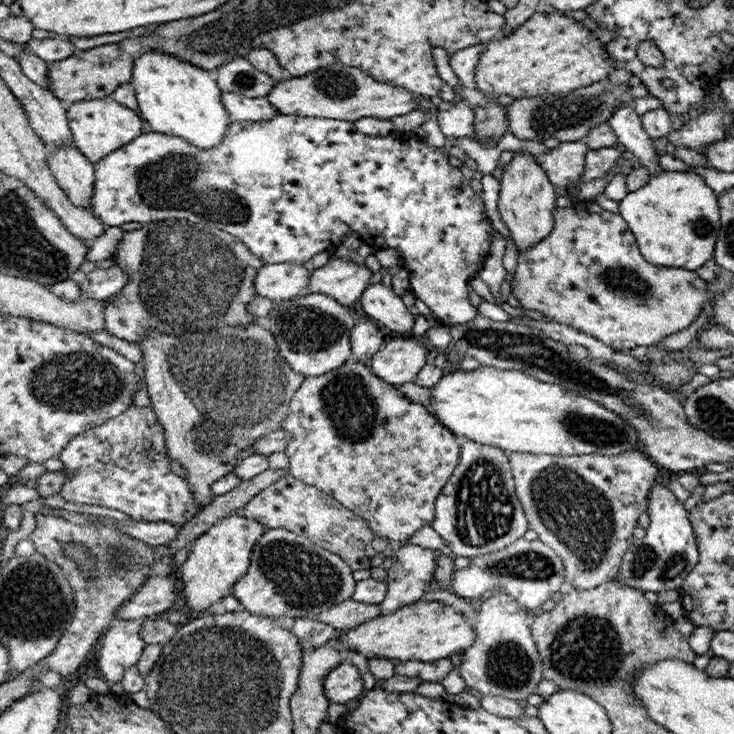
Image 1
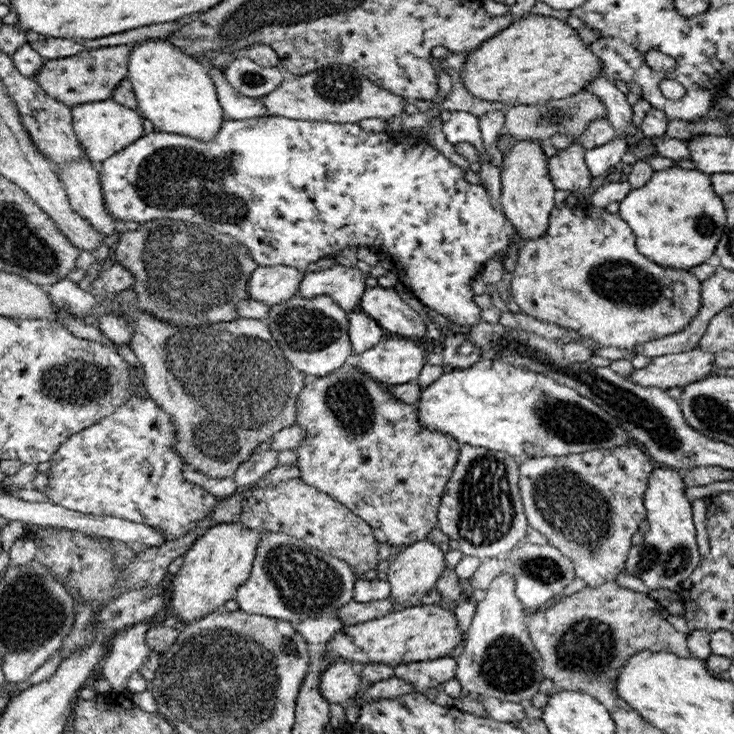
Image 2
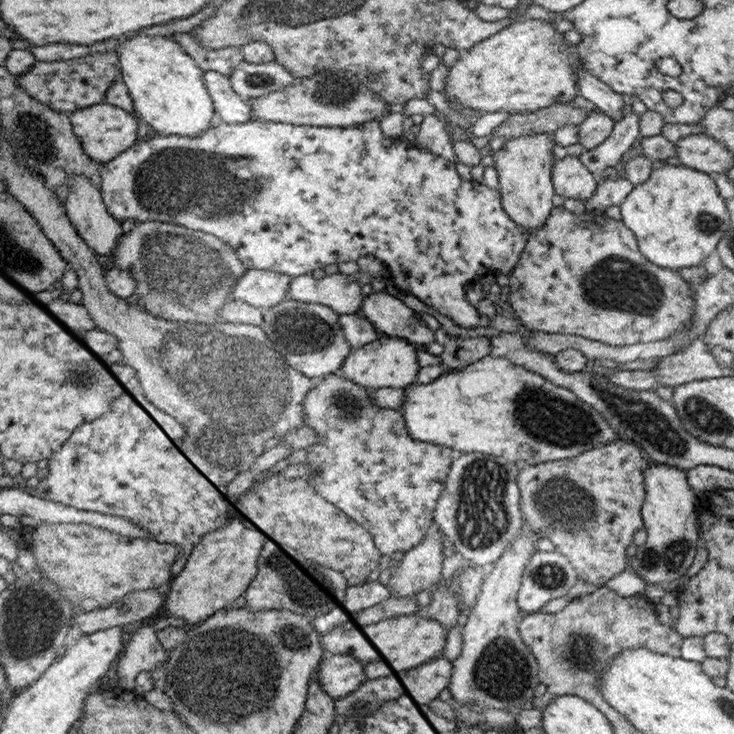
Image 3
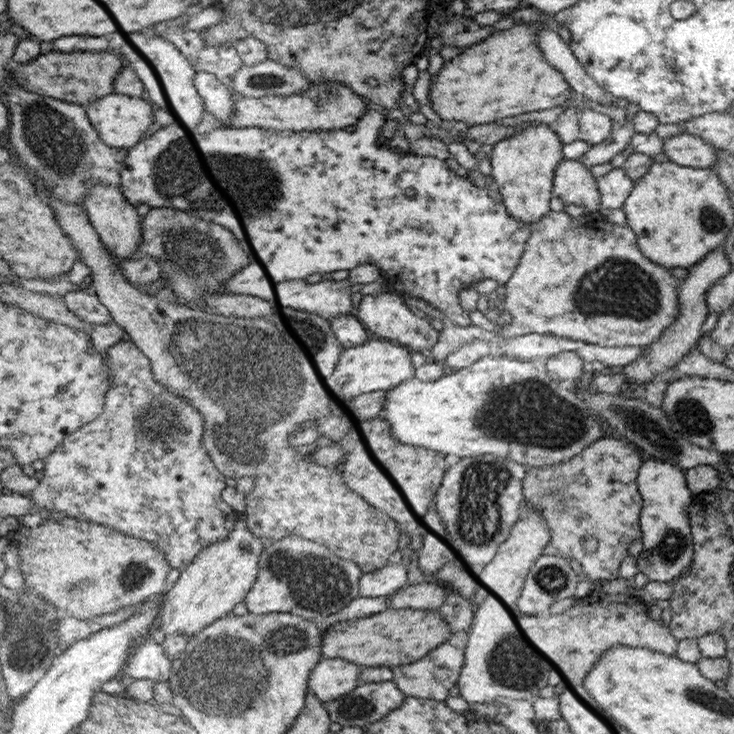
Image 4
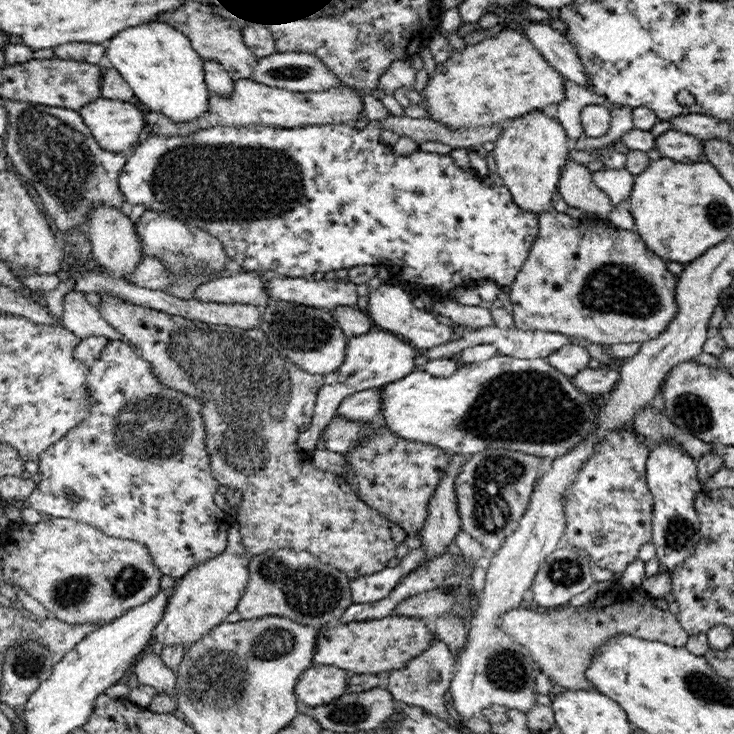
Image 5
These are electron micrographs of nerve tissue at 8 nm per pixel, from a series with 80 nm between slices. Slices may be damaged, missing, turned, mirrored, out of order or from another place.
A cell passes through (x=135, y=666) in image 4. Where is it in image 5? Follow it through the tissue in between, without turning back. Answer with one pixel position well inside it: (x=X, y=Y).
(x=151, y=670)

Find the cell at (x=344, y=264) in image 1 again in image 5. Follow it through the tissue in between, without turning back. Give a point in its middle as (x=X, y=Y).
(x=326, y=295)

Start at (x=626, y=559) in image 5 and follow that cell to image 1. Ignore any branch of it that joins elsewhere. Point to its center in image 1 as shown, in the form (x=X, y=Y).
(x=585, y=506)

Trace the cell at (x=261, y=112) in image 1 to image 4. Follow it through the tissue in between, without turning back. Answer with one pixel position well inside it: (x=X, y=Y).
(x=218, y=98)

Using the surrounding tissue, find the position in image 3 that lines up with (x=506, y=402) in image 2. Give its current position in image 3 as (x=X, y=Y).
(x=502, y=406)

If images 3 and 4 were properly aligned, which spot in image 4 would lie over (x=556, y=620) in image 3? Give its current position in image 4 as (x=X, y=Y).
(x=552, y=622)

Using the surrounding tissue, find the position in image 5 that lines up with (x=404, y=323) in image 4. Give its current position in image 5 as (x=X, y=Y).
(x=410, y=319)

